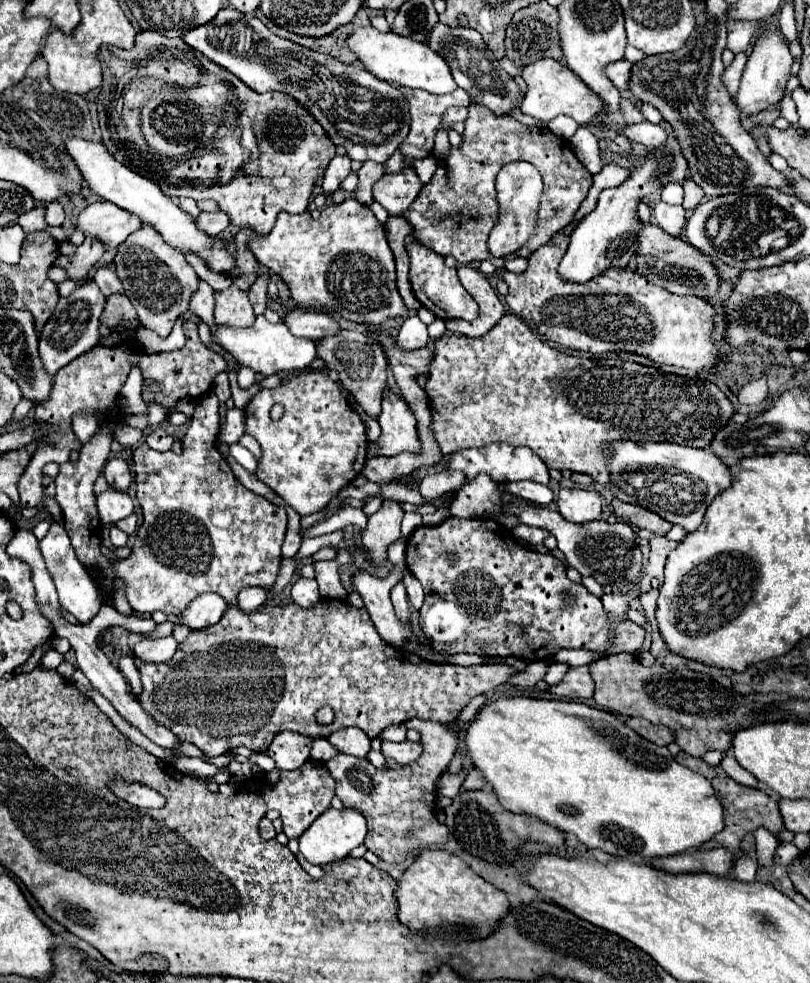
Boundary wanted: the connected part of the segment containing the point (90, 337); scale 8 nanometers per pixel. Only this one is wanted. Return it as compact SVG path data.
M87 281L81 287L77 287L69 297L59 299L51 319L47 321L39 337L39 353L47 373L55 375L61 367L71 363L79 355L91 351L99 343L99 315L103 307L105 307L105 297L95 285L95 281Z

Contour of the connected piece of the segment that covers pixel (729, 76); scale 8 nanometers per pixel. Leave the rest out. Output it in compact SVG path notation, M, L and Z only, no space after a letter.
M739 53L739 55L735 55L731 67L727 67L725 73L723 73L723 83L727 85L727 89L729 89L731 95L737 93L739 76L742 75L743 69L745 69L745 63L747 63L747 55L745 55L745 53Z

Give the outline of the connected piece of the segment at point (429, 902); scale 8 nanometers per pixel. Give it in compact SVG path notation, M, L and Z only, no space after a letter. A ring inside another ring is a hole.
M433 849L421 851L421 855L413 861L413 865L405 871L403 879L399 881L397 901L399 901L399 921L403 925L407 925L409 929L423 931L423 929L435 929L441 925L467 925L467 927L471 927L473 939L491 935L495 931L495 925L499 923L499 919L503 919L509 913L509 901L503 891L499 891L491 883L483 881L459 857L449 855L447 851L433 851Z

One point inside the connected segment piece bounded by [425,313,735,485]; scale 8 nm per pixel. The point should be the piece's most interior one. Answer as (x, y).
(508, 386)

